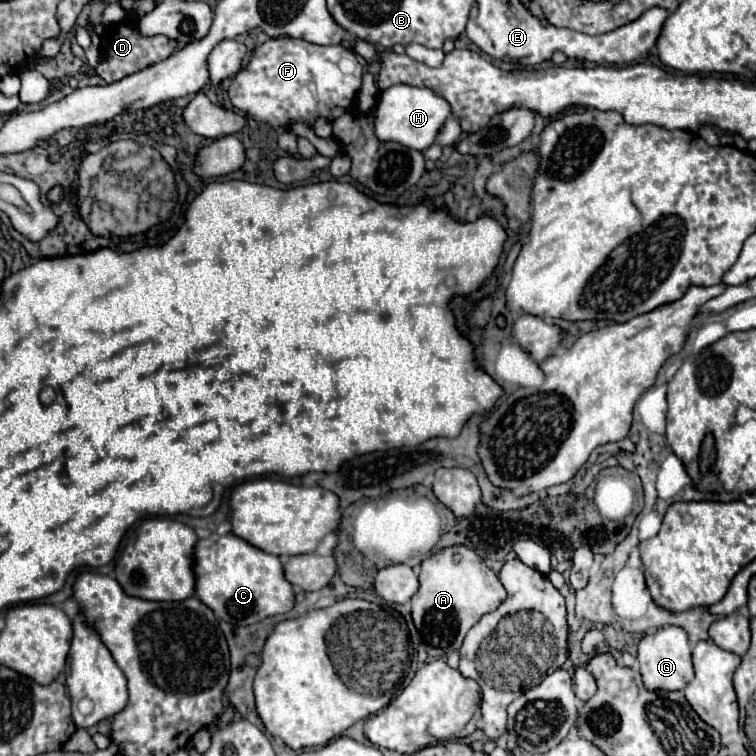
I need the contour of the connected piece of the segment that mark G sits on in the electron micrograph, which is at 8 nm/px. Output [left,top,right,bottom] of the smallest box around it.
[638,626,694,690]

